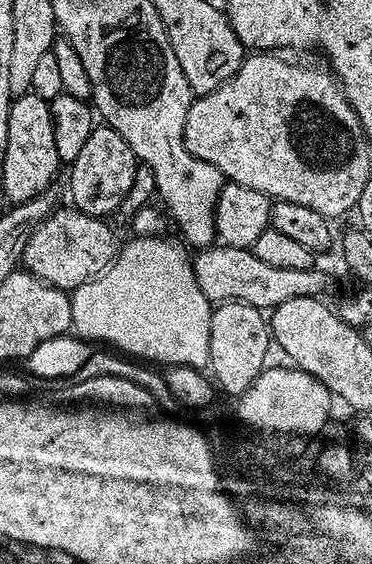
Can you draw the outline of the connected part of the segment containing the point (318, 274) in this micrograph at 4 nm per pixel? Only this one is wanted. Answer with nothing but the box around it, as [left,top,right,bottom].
[192,246,330,310]

